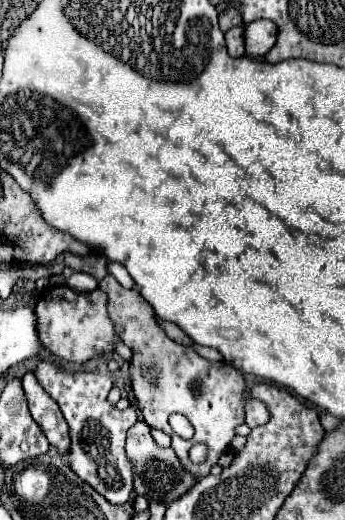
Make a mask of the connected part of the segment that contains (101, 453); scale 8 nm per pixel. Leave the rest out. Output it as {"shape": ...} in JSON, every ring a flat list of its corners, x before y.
{"shape":[[39,362,35,376,49,392,49,396,59,404,69,424,71,448,67,454,63,454,69,468,101,496,105,496,111,504,129,502,133,496,135,466,125,452,125,434,137,422,135,406,117,410,115,404,107,400,107,394,113,388,113,382,107,374,65,372,51,362]]}

